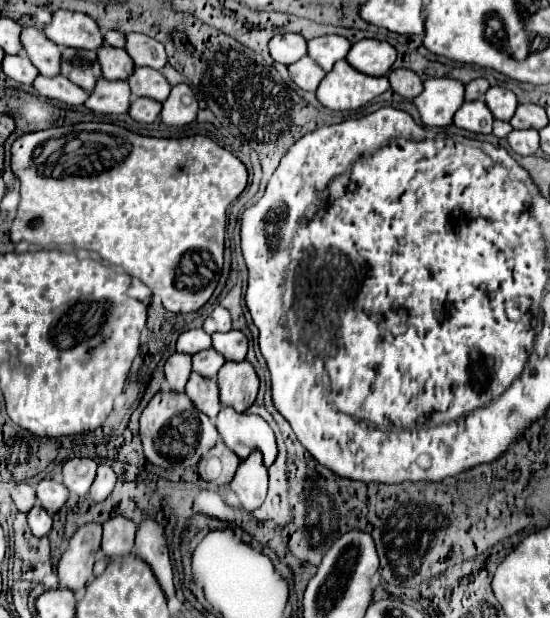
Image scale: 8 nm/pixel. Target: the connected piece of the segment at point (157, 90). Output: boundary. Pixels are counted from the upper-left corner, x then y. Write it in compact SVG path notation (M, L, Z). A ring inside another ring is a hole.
M136 69L134 75L128 81L132 89L132 97L150 97L158 103L164 103L166 97L170 95L170 83L164 83L164 75L154 69Z

